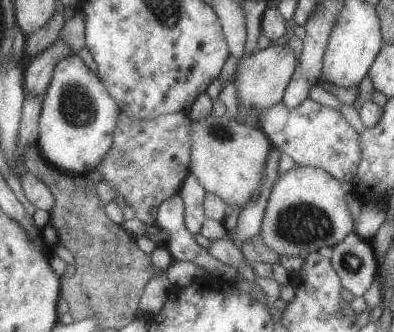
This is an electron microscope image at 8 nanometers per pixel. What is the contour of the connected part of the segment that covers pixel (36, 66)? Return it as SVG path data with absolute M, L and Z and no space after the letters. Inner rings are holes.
M58 38L56 43L52 43L48 49L44 49L40 55L30 59L23 72L25 92L28 95L36 95L36 97L44 99L44 93L46 93L46 88L50 83L54 65L70 53L73 53L72 49Z

